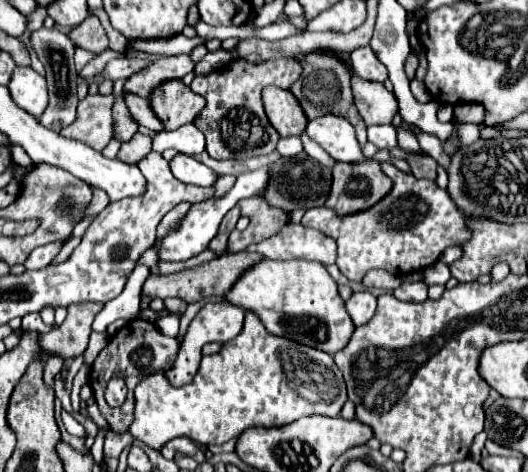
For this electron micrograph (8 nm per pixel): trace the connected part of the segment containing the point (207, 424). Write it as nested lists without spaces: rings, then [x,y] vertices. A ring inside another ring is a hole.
[[[247,313],[243,331],[225,343],[221,353],[205,355],[191,383],[173,387],[169,379],[159,373],[149,375],[135,387],[135,421],[129,433],[155,451],[161,451],[167,441],[181,435],[189,435],[201,445],[223,445],[225,441],[239,437],[249,427],[281,427],[305,415],[337,417],[345,401],[345,381],[329,353],[299,345],[285,337],[269,335],[261,321],[255,319],[253,313]]]

